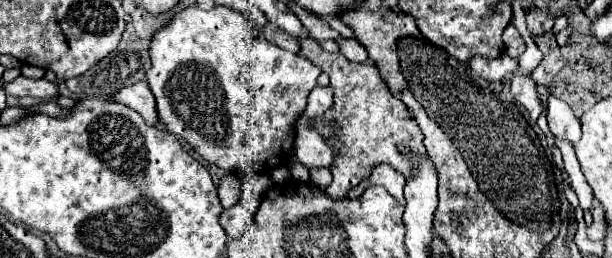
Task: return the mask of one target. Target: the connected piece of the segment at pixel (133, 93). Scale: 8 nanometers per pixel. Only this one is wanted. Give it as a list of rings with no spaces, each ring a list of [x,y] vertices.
[[[138,81],[132,87],[124,87],[122,91],[118,91],[114,95],[114,101],[132,107],[134,111],[138,111],[148,125],[156,125],[158,123],[158,115],[156,115],[156,105],[154,105],[154,95],[148,87],[146,81]]]

